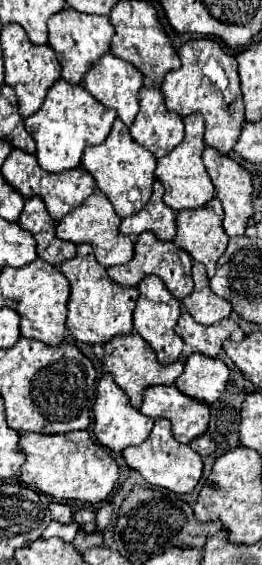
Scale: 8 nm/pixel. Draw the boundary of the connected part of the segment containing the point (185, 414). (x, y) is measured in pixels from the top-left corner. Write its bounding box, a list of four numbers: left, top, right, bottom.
[140,385,210,443]

